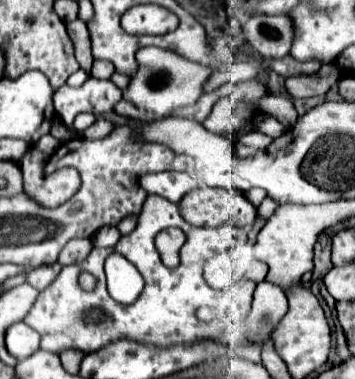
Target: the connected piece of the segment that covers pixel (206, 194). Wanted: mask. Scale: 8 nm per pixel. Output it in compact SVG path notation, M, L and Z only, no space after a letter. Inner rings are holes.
M195 189L183 197L179 207L185 221L195 227L219 227L225 223L249 227L257 217L257 207L245 197L245 193L229 189Z

